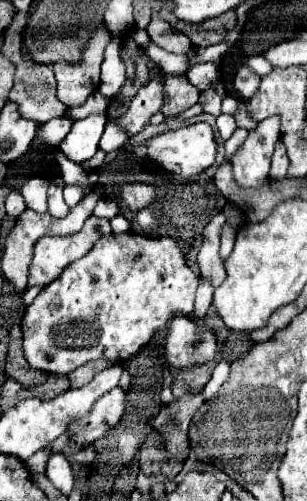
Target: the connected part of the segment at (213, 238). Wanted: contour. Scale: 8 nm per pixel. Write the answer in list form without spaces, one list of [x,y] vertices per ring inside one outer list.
[[[217,214],[203,228],[203,244],[201,244],[201,250],[197,256],[201,276],[211,278],[215,282],[215,286],[219,286],[225,280],[225,268],[223,268],[223,262],[219,260],[219,238],[221,238],[221,230],[223,230],[225,222],[226,218]]]

